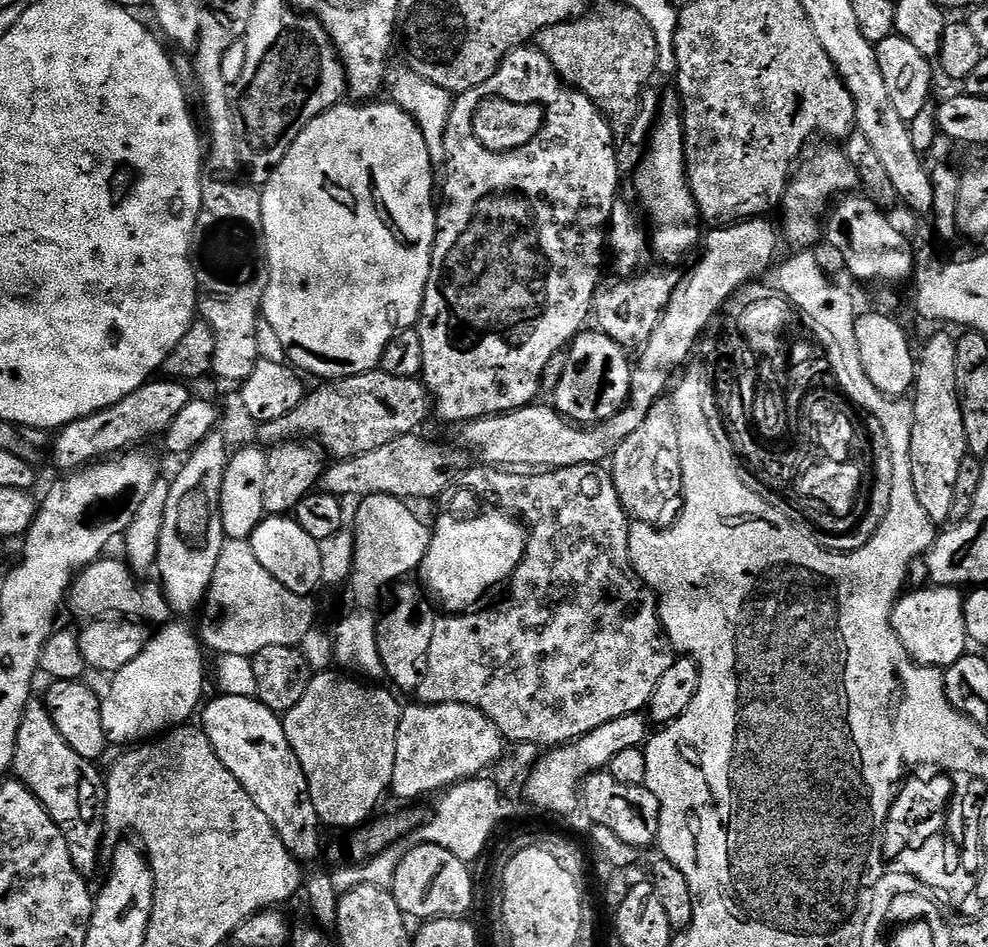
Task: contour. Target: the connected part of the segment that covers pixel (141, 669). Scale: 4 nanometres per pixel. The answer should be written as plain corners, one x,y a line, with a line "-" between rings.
168,622
159,629
160,632
149,639
147,646
122,670
118,670
111,677
112,685
108,693
103,693
100,701
102,710
103,729
111,745
124,744
132,746
171,731
175,727
185,725
192,714
197,713
201,707
204,696
204,656
205,649
202,647
202,640
196,636
184,624
172,624

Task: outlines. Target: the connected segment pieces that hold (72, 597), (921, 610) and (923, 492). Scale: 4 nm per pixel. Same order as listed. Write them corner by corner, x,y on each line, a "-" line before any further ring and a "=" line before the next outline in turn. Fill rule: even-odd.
108,559
96,560
78,573
66,597
67,603
72,603
73,610
84,616
83,618
131,618
137,622
147,622
149,625
163,625
170,616
163,587
156,582
136,584
137,577
123,559
=
927,586
917,592
905,591
892,611
892,625
910,658
928,668
949,668
966,655
970,641
966,634
965,593
959,587
=
936,332
925,342
921,352
919,349
916,383
910,403
914,410
914,434
910,434
914,490
926,514
930,514
937,526
944,526
952,520
958,470
970,455
966,426
962,426
962,406
958,402
958,354
953,333

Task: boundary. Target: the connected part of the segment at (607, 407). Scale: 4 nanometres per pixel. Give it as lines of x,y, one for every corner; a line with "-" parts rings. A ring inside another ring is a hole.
599,330
581,331
567,349
566,370
554,393
554,407
573,424
595,426
614,418
627,405
633,365
620,344

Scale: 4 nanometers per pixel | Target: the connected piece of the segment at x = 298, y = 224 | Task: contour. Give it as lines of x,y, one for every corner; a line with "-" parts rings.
341,102
318,118
298,134
294,146
282,158
278,167
272,169
267,177
268,185
260,192
262,202
262,226
264,234
262,243
266,257
266,283
262,301
262,316
274,326
282,346
286,346
289,361
301,373
313,372
316,376
324,376
325,381
341,380
347,376
357,376
363,372
371,372
382,358
382,350
386,350
386,342
394,338
398,329
411,328
420,319
426,282
432,269
432,251
436,241
437,205
432,205
432,171
434,165
430,158
430,150
426,150
426,138
422,138
422,130
411,116
402,111
397,104
385,102

